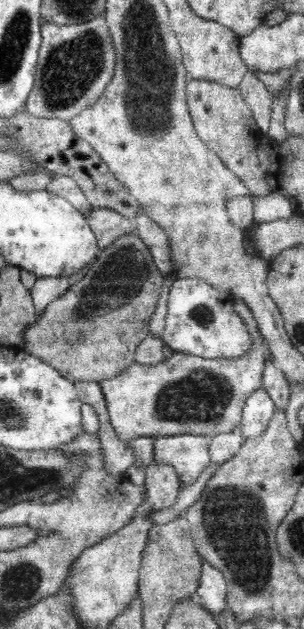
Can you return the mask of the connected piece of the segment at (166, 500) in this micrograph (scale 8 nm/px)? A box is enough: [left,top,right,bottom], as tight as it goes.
[145,456,182,511]

